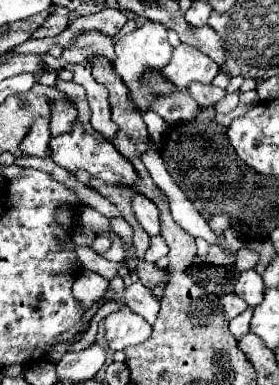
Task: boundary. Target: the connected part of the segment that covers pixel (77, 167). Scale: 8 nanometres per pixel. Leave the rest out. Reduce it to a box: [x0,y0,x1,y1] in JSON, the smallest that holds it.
[51,123,141,191]

